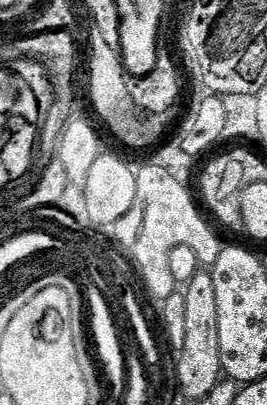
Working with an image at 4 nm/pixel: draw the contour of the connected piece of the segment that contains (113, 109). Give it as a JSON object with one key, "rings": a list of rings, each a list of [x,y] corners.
{"rings":[[[114,46],[97,48],[91,59],[91,103],[99,114],[98,122],[103,122],[111,130],[112,137],[131,151],[157,146],[171,127],[170,114],[140,111],[131,96],[131,84],[124,72],[121,56]]]}

